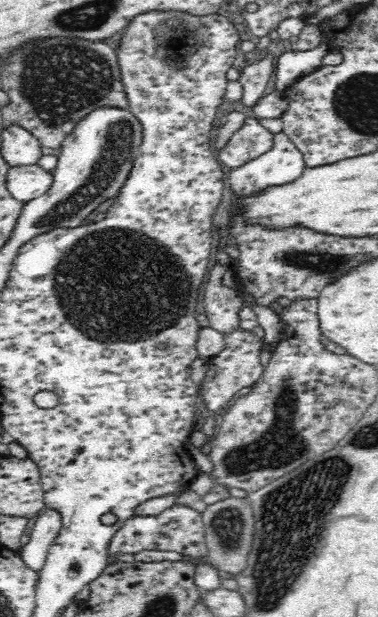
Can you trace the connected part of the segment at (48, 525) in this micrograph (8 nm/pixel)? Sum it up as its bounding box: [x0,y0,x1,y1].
[17,508,62,573]

